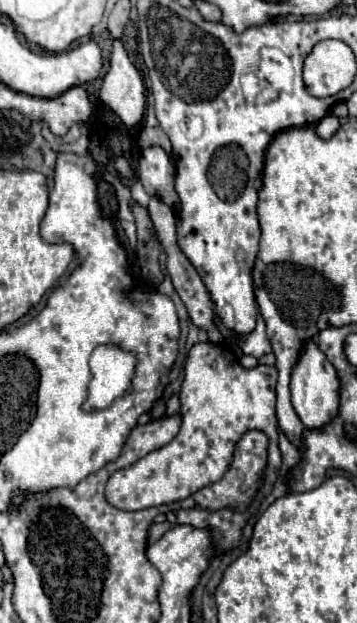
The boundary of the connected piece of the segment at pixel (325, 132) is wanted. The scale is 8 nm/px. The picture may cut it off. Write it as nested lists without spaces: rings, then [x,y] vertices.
[[[326,115],[326,117],[316,125],[316,133],[318,133],[322,139],[330,139],[330,137],[336,133],[338,127],[340,127],[338,117],[334,117],[334,115]]]

